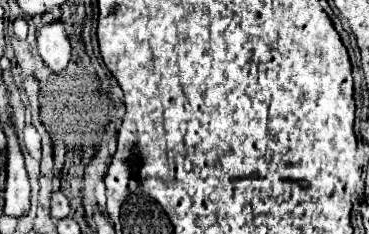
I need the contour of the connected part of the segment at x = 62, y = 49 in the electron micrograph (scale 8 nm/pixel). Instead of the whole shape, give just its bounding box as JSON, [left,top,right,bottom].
[37,22,71,72]

